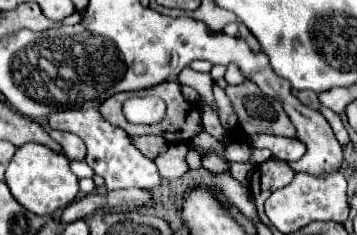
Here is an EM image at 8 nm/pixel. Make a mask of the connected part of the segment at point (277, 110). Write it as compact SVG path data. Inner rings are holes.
M244 81L240 85L228 85L226 95L238 115L238 127L230 131L230 135L246 135L252 137L256 133L268 135L284 135L294 137L294 125L290 123L282 105L262 95L256 83Z

